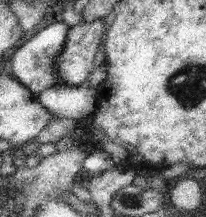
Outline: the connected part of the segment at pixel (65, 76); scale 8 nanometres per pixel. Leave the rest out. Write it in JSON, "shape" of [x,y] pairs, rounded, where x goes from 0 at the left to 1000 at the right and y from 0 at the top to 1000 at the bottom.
{"shape":[[[505,88],[335,124],[311,230],[267,295],[286,392],[379,401],[432,382],[466,313],[456,258],[495,203],[519,124]]]}

